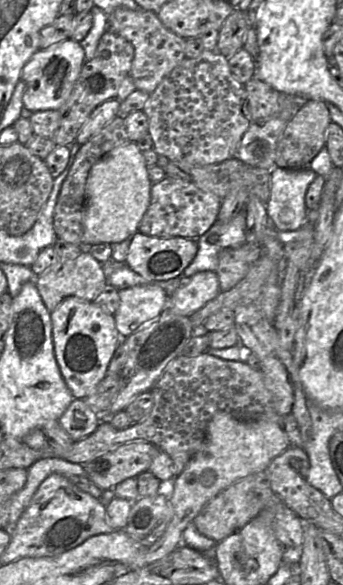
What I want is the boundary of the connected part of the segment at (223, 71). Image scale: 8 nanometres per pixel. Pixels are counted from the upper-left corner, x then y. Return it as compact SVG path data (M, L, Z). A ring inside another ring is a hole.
M204 50L196 58L185 57L182 62L176 66L157 86L157 88L149 94L143 112L148 118L148 131L153 140L153 149L159 156L164 156L171 161L187 162L193 165L217 164L225 160L235 157L239 143L250 125L250 115L248 109L247 92L244 85L236 81L231 73L228 58L217 50Z

